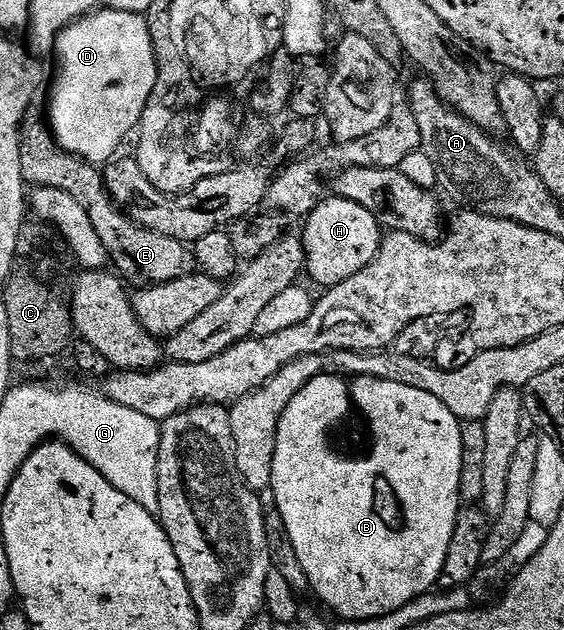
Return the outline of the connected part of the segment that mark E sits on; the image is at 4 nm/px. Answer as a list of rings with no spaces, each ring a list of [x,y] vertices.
[[[38,104],[31,105],[26,112],[26,119],[22,121],[20,164],[22,174],[31,187],[60,188],[60,192],[68,192],[68,196],[73,196],[77,202],[86,206],[88,220],[92,220],[92,226],[104,243],[107,259],[131,287],[134,285],[134,288],[142,288],[147,284],[159,286],[195,273],[193,249],[185,242],[172,240],[172,236],[160,236],[160,232],[137,226],[122,213],[110,201],[110,191],[106,188],[103,171],[97,165],[85,162],[58,146],[44,117],[43,107],[41,110]]]

